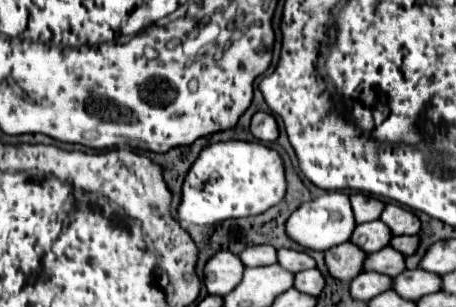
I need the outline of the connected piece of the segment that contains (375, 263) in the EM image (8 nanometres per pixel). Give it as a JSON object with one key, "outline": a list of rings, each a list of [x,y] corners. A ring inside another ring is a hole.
{"outline":[[[386,246],[380,252],[374,252],[368,256],[368,260],[364,262],[364,270],[374,270],[394,278],[406,270],[406,264],[404,264],[404,256],[398,250],[394,250],[392,246]]]}

